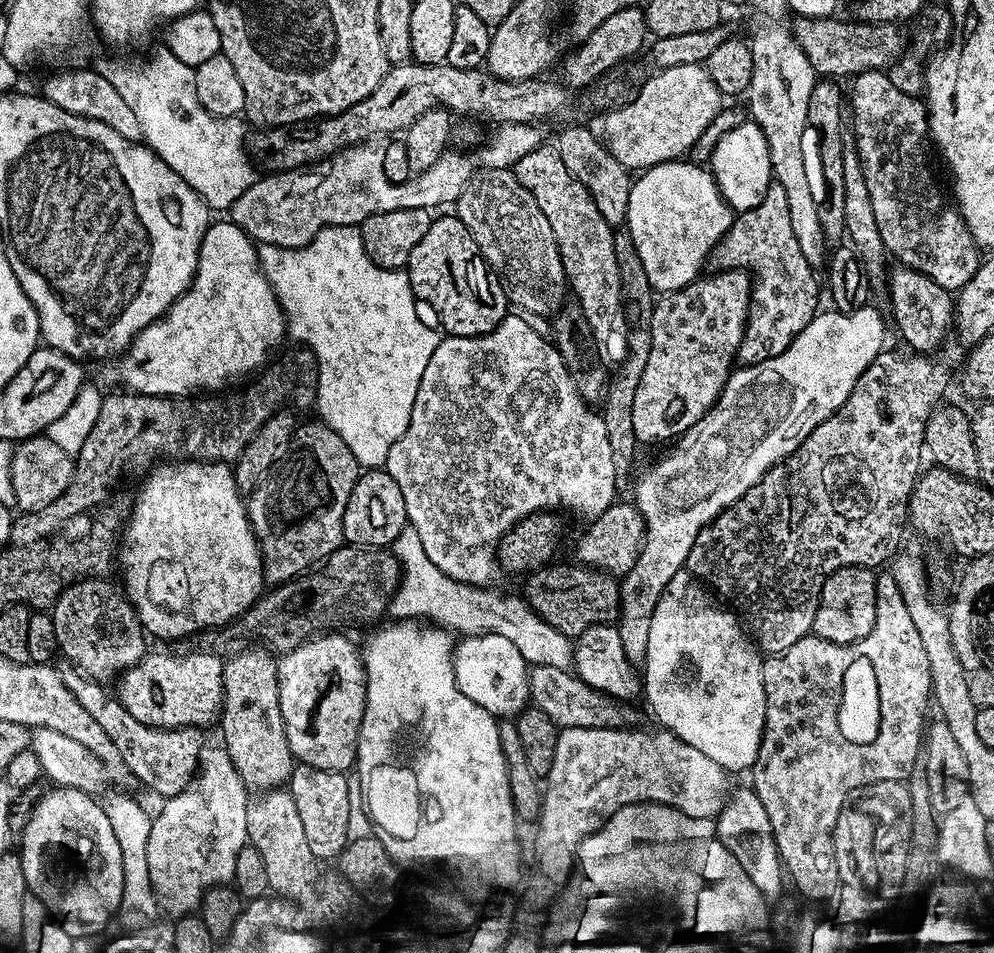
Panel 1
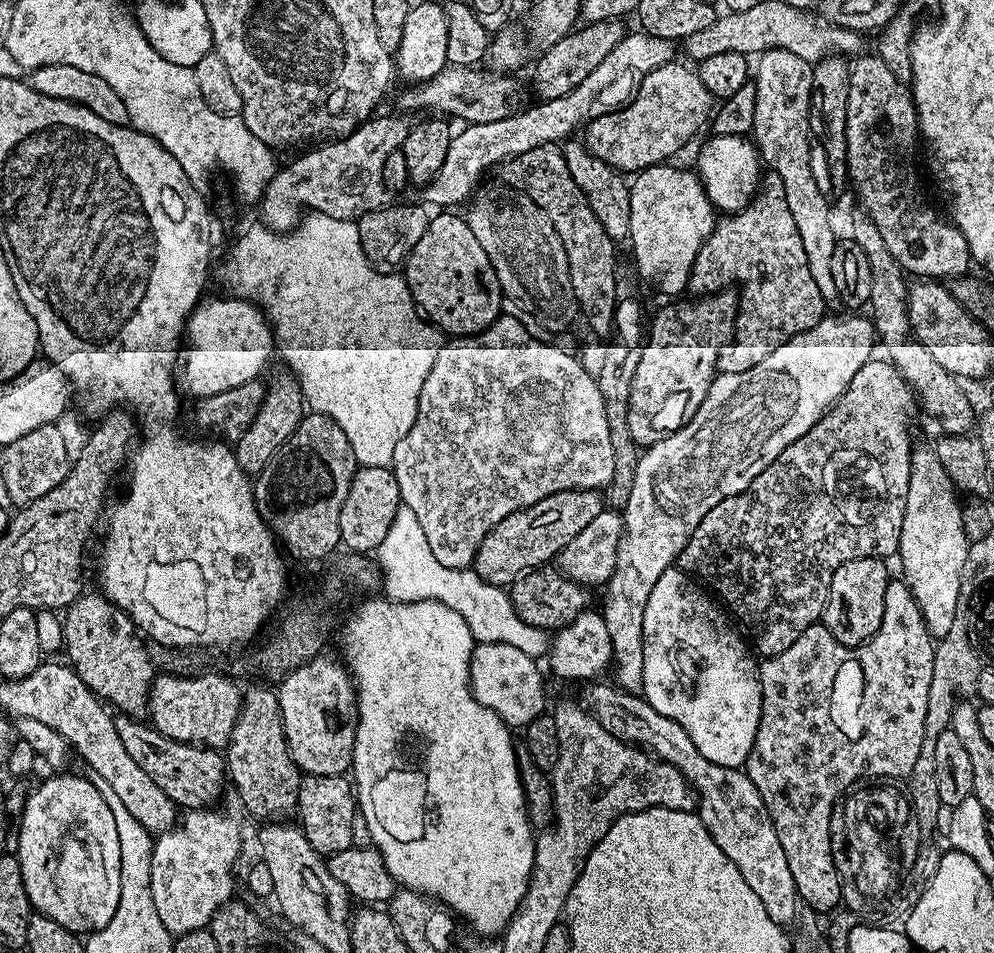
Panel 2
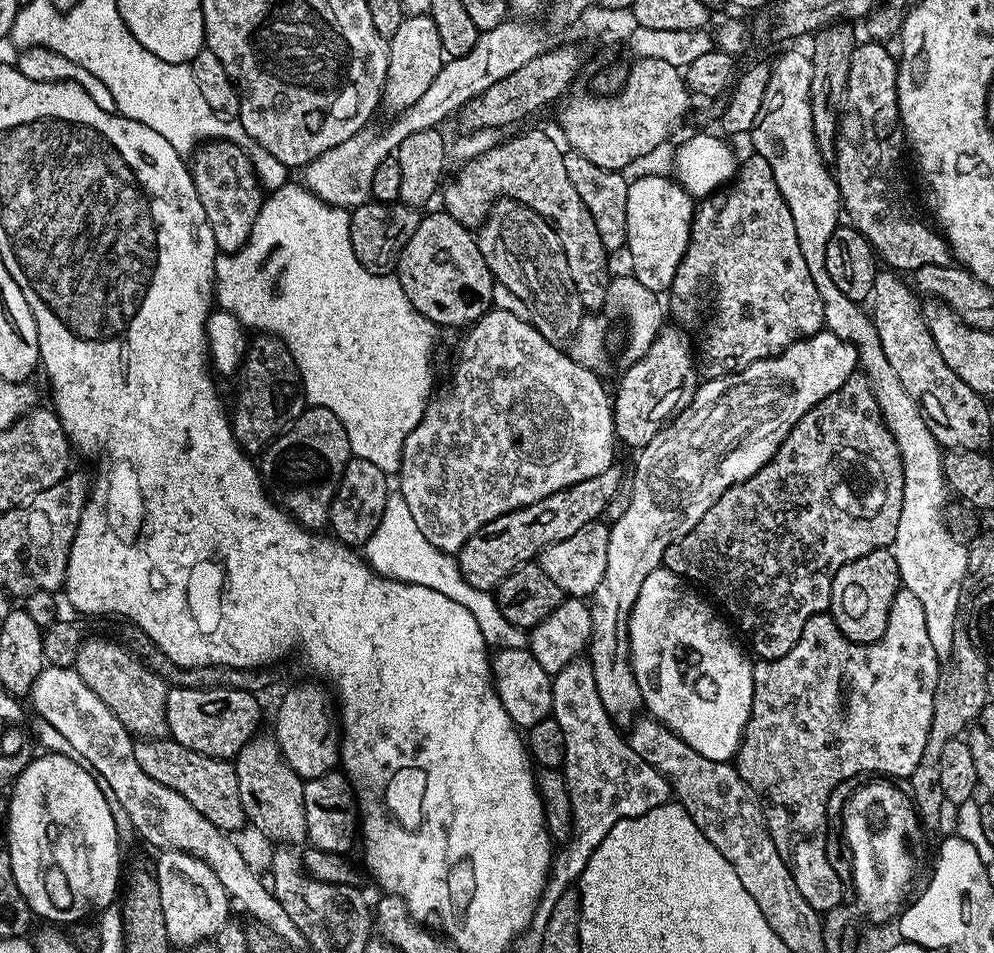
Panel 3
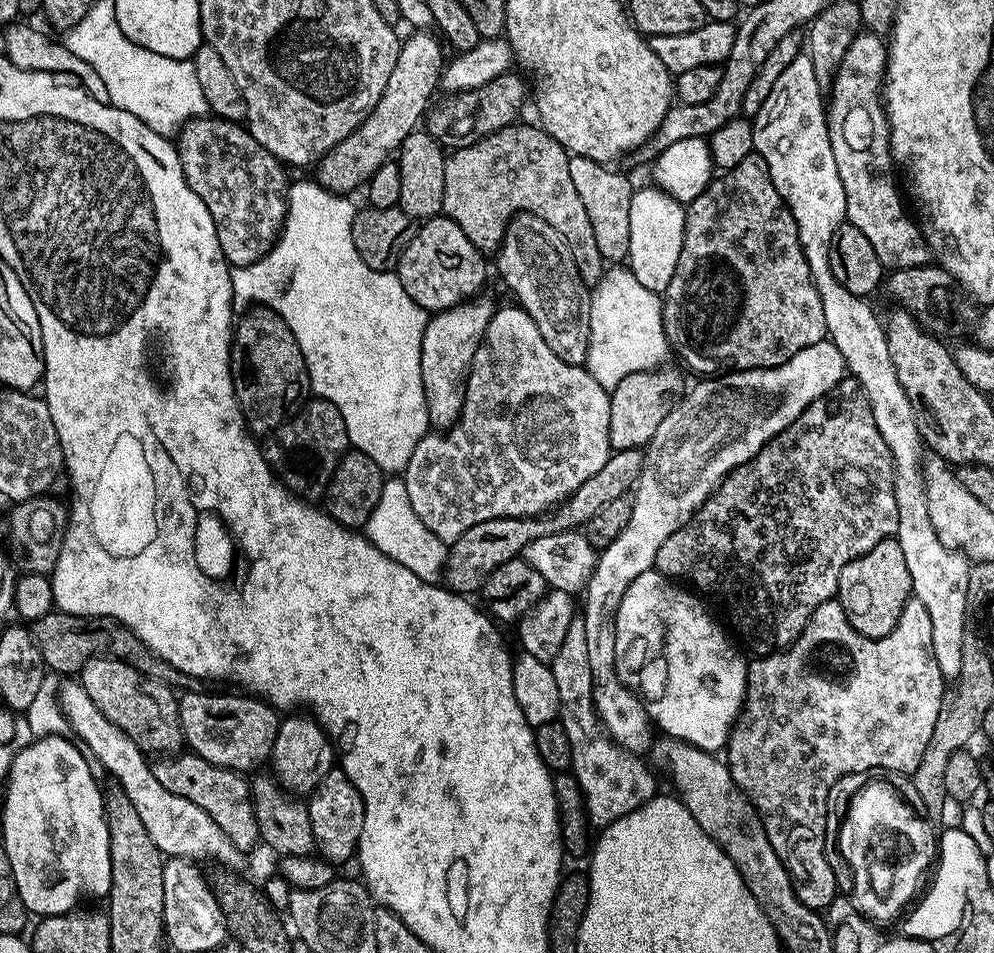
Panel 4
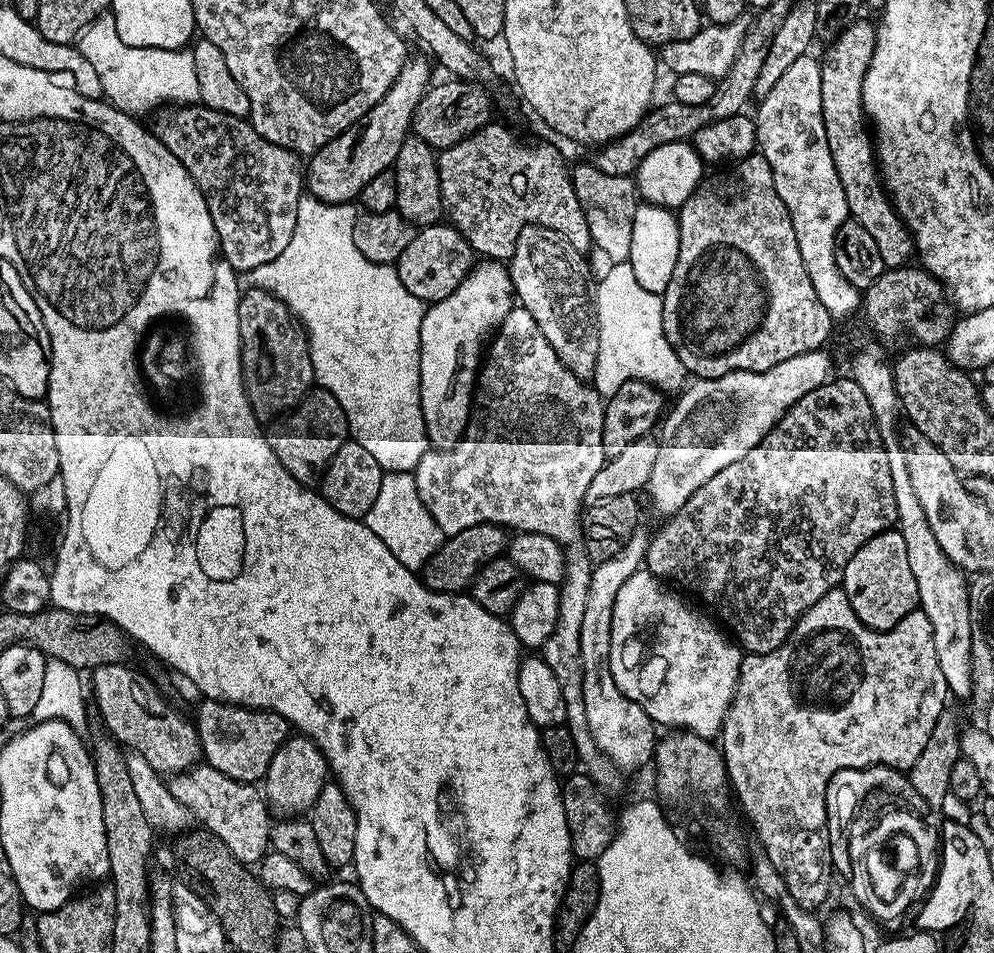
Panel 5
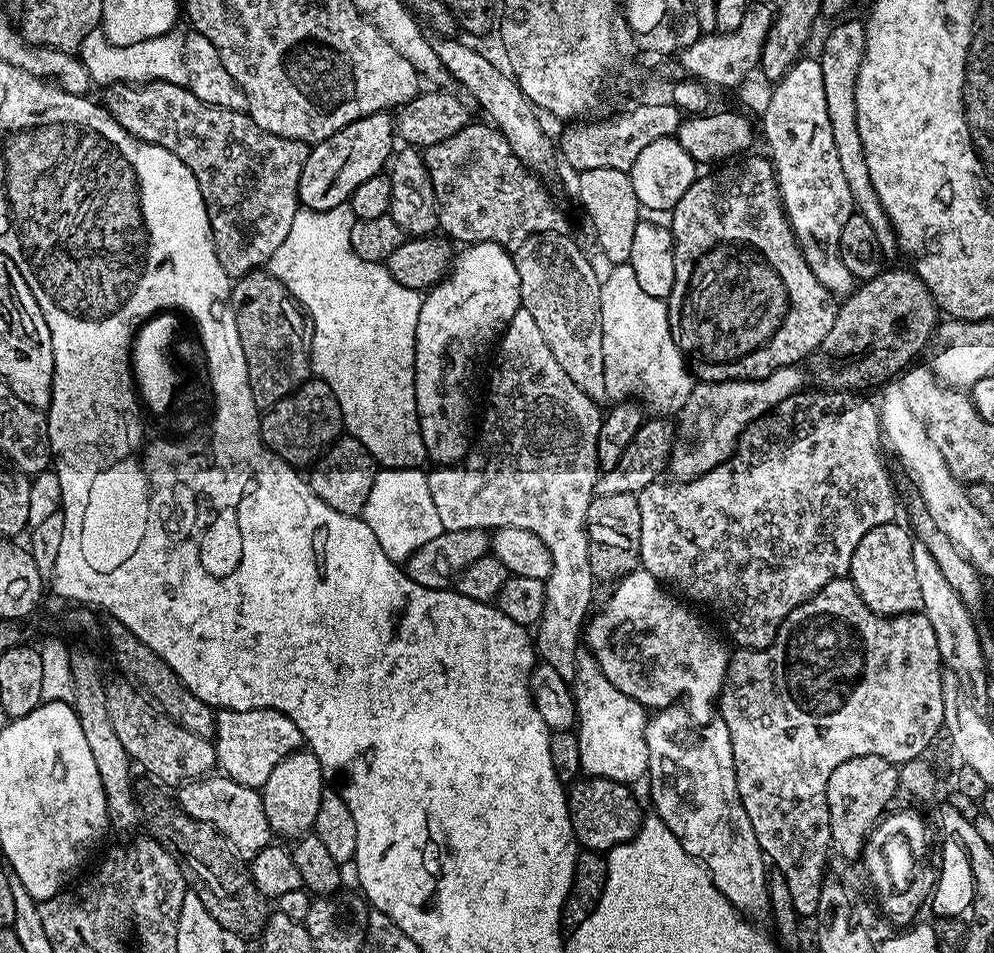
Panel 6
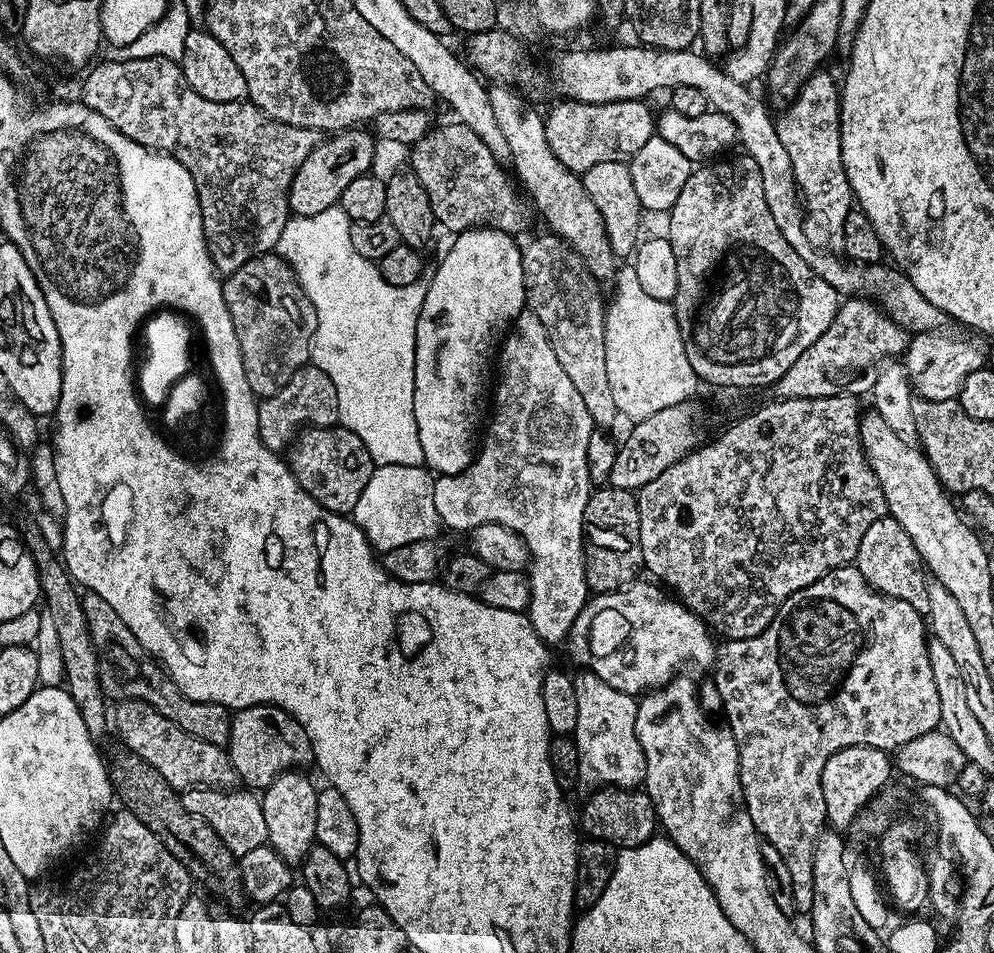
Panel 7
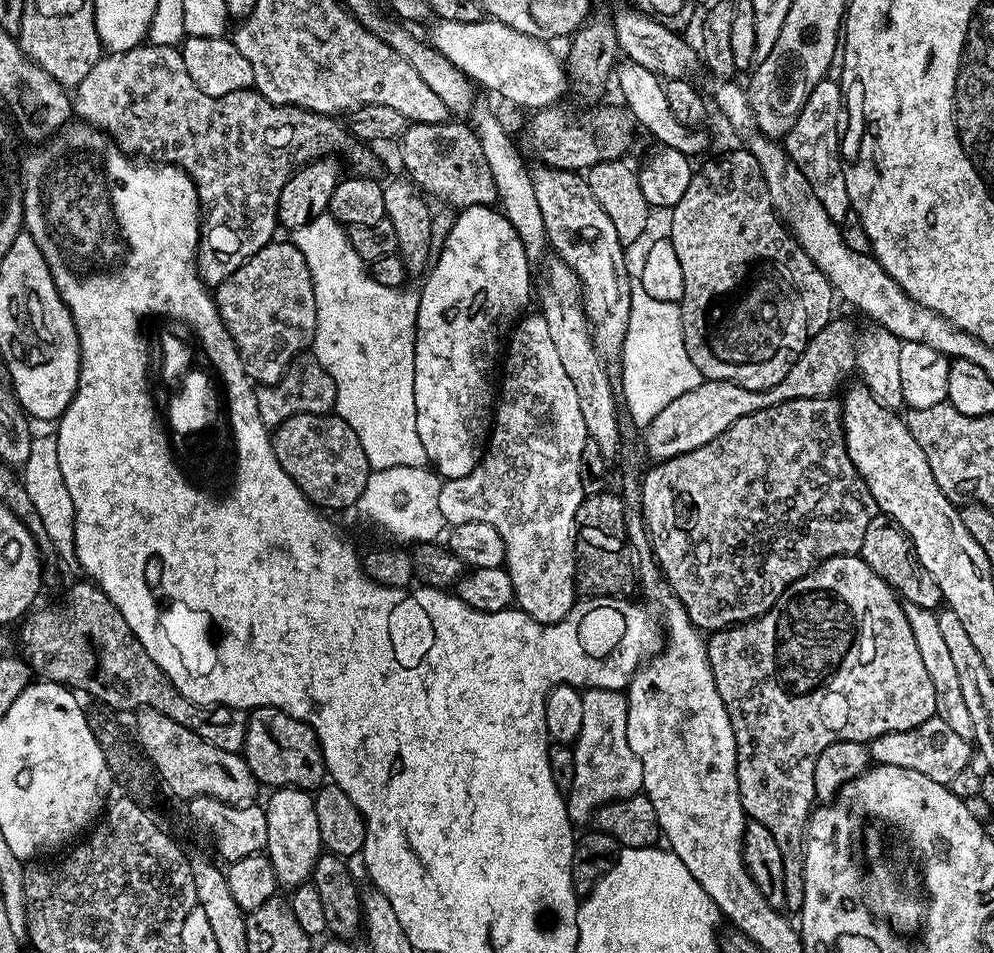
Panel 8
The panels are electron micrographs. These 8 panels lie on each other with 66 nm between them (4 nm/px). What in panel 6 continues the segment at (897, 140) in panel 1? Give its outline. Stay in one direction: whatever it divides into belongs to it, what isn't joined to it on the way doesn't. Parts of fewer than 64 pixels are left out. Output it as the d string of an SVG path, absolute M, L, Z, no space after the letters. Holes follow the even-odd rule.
M844 18L840 24L824 40L820 48L818 59L822 66L822 86L826 86L826 114L830 114L830 126L834 132L834 150L838 150L838 163L842 165L842 174L846 174L846 186L850 186L850 194L855 211L866 222L870 222L874 234L878 237L878 246L882 246L882 254L885 258L897 255L898 245L896 233L892 231L888 217L880 208L880 203L872 193L872 184L868 181L868 171L864 165L864 155L860 149L860 139L856 137L856 83L858 82L858 70L862 66L862 58L866 50L865 21L848 20Z

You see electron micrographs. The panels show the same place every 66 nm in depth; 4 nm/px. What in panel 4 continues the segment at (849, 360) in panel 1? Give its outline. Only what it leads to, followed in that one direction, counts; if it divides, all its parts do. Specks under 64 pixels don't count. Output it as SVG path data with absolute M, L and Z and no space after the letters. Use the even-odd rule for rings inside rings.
M825 338L814 346L806 346L806 350L798 350L794 358L773 368L732 370L715 378L701 379L704 381L697 388L689 387L685 391L684 398L676 403L670 414L666 414L666 418L662 418L662 426L658 426L652 435L652 441L646 446L644 469L640 471L640 479L636 481L631 497L630 522L626 522L626 530L622 530L622 534L599 553L596 569L582 596L582 623L586 634L586 655L590 658L594 706L604 731L627 752L647 753L654 741L654 725L648 719L643 700L626 687L616 673L616 615L626 590L630 590L630 582L634 582L638 574L653 571L662 542L688 525L696 511L735 468L753 460L779 432L795 422L810 402L817 400L823 392L829 392L845 376L842 350Z

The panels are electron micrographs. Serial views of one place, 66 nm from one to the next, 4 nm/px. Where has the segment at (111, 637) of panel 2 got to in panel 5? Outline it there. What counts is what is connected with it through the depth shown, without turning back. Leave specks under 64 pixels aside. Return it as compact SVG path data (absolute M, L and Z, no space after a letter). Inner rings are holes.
M107 664L91 669L92 696L96 699L96 708L108 727L107 735L123 746L129 753L146 758L155 772L175 774L185 772L201 763L202 753L200 739L196 737L196 725L184 716L179 716L158 693L152 689L152 684L144 676L139 676L128 664Z

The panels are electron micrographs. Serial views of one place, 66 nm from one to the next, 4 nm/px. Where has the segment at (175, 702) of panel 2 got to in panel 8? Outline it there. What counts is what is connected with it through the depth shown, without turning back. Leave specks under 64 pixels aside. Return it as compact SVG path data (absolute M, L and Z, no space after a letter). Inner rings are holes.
M254 708L248 712L248 729L242 749L244 761L250 766L257 785L269 784L269 789L302 788L315 790L325 783L326 769L322 746L311 726L304 720L294 718L290 714L280 711L279 708Z

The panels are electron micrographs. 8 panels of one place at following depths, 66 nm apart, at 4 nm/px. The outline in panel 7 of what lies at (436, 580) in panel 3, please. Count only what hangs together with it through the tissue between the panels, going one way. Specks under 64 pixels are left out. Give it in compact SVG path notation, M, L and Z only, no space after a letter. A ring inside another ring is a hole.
M382 464L373 467L370 482L366 482L366 490L362 490L362 498L358 498L358 506L354 506L350 518L366 534L377 553L383 554L394 550L394 546L406 546L437 535L433 479L433 473L424 466Z

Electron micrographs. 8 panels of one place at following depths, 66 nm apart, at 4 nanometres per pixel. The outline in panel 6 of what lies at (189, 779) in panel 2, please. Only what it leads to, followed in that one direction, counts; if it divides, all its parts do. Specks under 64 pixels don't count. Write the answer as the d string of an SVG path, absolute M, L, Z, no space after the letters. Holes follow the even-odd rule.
M209 774L199 776L197 780L187 780L179 785L177 792L180 793L175 793L174 799L180 809L190 814L190 818L198 818L198 822L214 826L214 830L218 830L222 838L230 842L241 858L257 856L262 849L273 843L274 833L257 789L242 786L223 774Z

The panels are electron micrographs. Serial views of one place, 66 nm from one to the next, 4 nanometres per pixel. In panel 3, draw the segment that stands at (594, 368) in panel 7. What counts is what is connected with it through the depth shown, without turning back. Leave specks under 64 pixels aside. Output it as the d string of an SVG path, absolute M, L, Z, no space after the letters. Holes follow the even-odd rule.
M497 200L479 229L478 243L495 283L528 307L530 323L552 344L560 346L563 340L571 341L584 321L586 310L582 298L578 298L566 250L551 224L517 200Z

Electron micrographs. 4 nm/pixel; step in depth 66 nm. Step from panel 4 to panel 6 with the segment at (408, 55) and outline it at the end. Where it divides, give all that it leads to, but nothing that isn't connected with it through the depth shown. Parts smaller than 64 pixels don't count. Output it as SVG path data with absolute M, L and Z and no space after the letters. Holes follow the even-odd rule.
M383 111L363 116L358 122L350 122L350 126L342 126L342 130L330 134L330 138L311 145L306 158L306 166L302 166L302 178L298 178L299 207L309 208L315 212L345 207L348 199L354 194L354 190L362 186L362 182L367 182L370 178L379 176L385 171L386 165L394 155L392 143L396 144L397 140L393 117L387 111Z

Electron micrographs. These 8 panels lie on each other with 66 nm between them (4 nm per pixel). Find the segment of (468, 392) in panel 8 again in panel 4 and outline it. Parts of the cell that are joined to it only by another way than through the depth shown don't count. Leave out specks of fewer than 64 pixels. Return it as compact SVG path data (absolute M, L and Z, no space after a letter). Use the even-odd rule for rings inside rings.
M484 299L455 304L445 312L437 312L424 327L420 365L428 403L428 423L433 429L447 430L460 417L466 398L468 376L472 372L474 354L484 338L484 331L488 329L494 311L494 304Z

